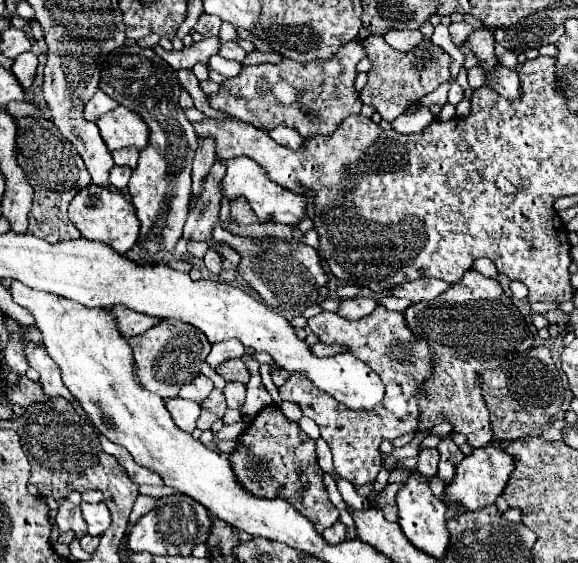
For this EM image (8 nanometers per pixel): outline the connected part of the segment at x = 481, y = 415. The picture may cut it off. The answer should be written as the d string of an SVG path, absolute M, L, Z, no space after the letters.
M468 269L458 283L454 283L446 293L438 295L434 301L420 301L416 305L410 305L404 311L404 319L412 333L418 335L418 339L426 339L436 353L434 377L420 387L426 395L420 397L422 417L418 429L430 429L440 421L448 421L452 423L456 433L466 435L466 443L470 447L478 449L482 445L488 445L492 441L492 433L488 425L488 409L486 403L482 403L482 391L478 389L478 373L482 373L482 369L496 369L510 353L526 351L534 345L534 337L528 331L522 313L512 303L512 299L506 297L504 289L496 279L484 277L476 269Z

